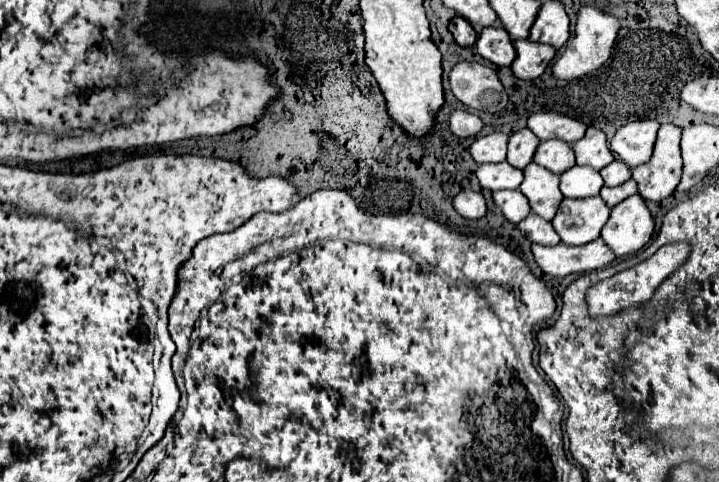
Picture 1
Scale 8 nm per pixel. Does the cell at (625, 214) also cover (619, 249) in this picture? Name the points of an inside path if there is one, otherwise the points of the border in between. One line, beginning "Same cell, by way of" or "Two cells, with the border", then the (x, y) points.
Same cell, by way of (627, 233)

